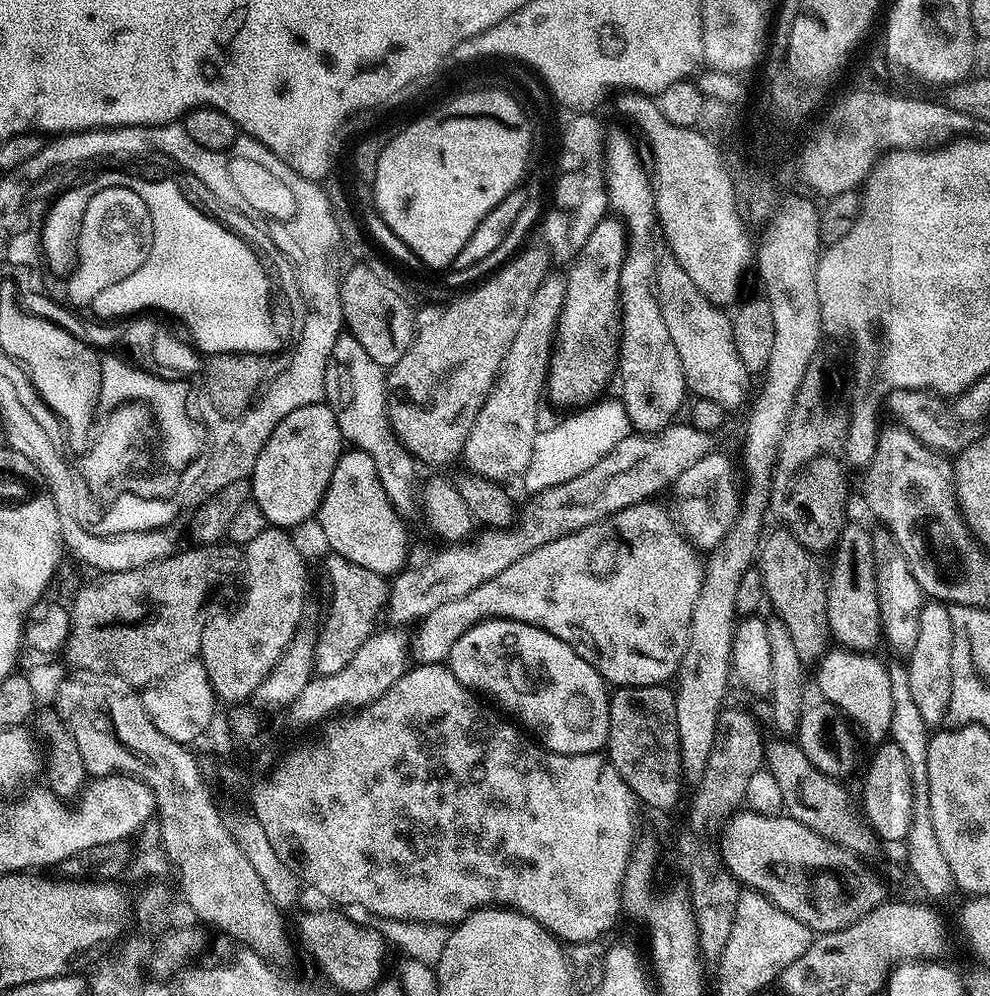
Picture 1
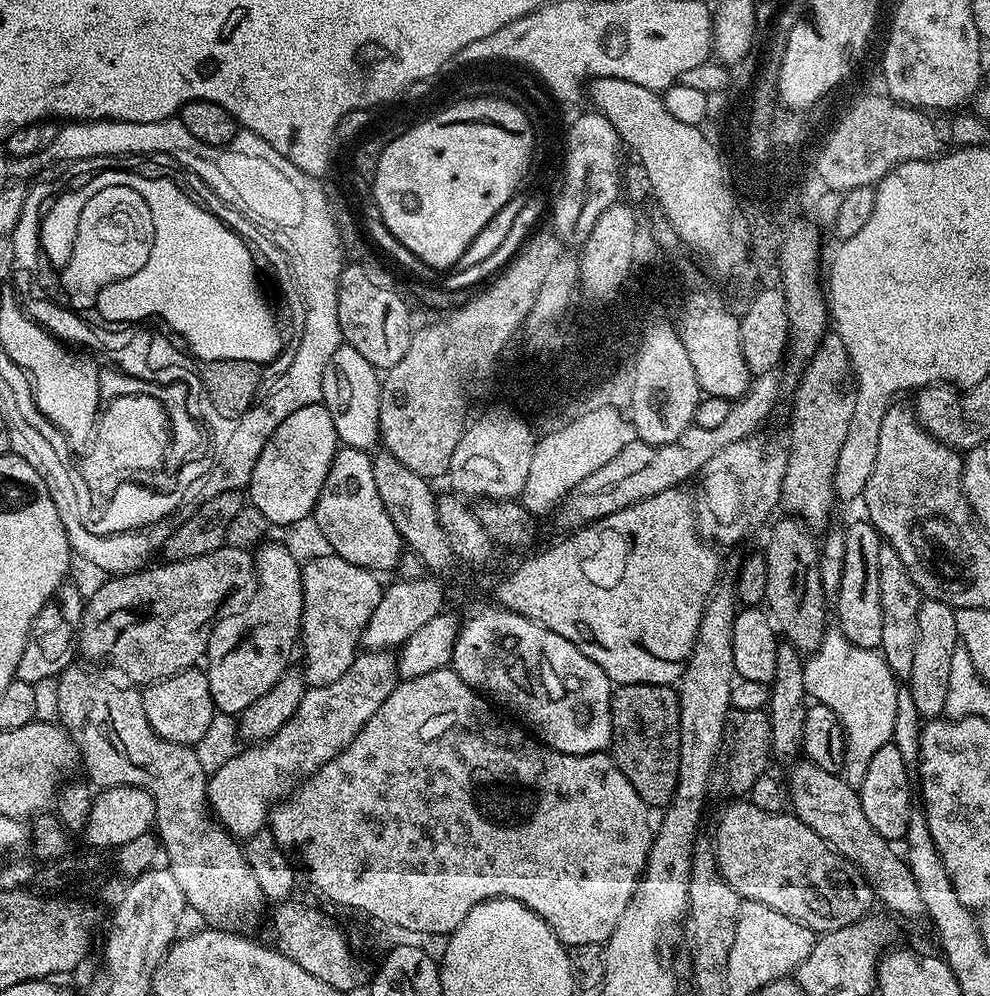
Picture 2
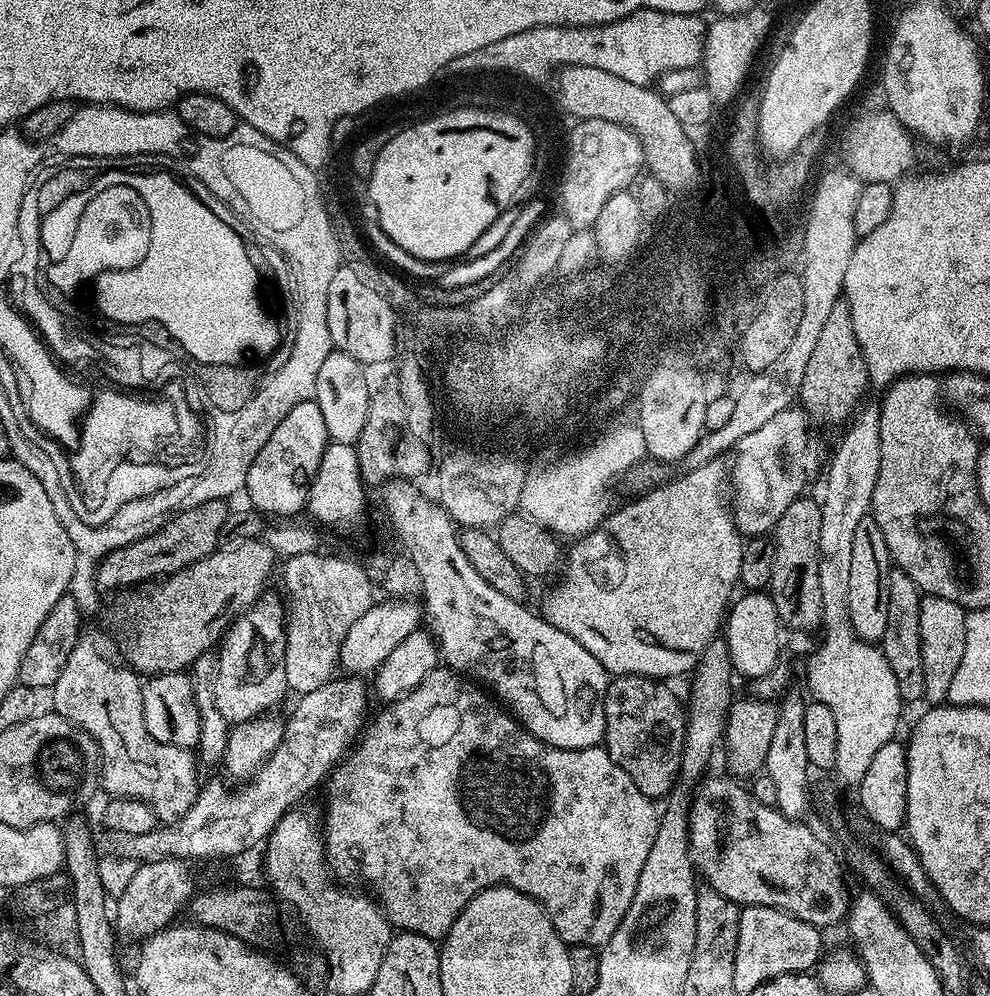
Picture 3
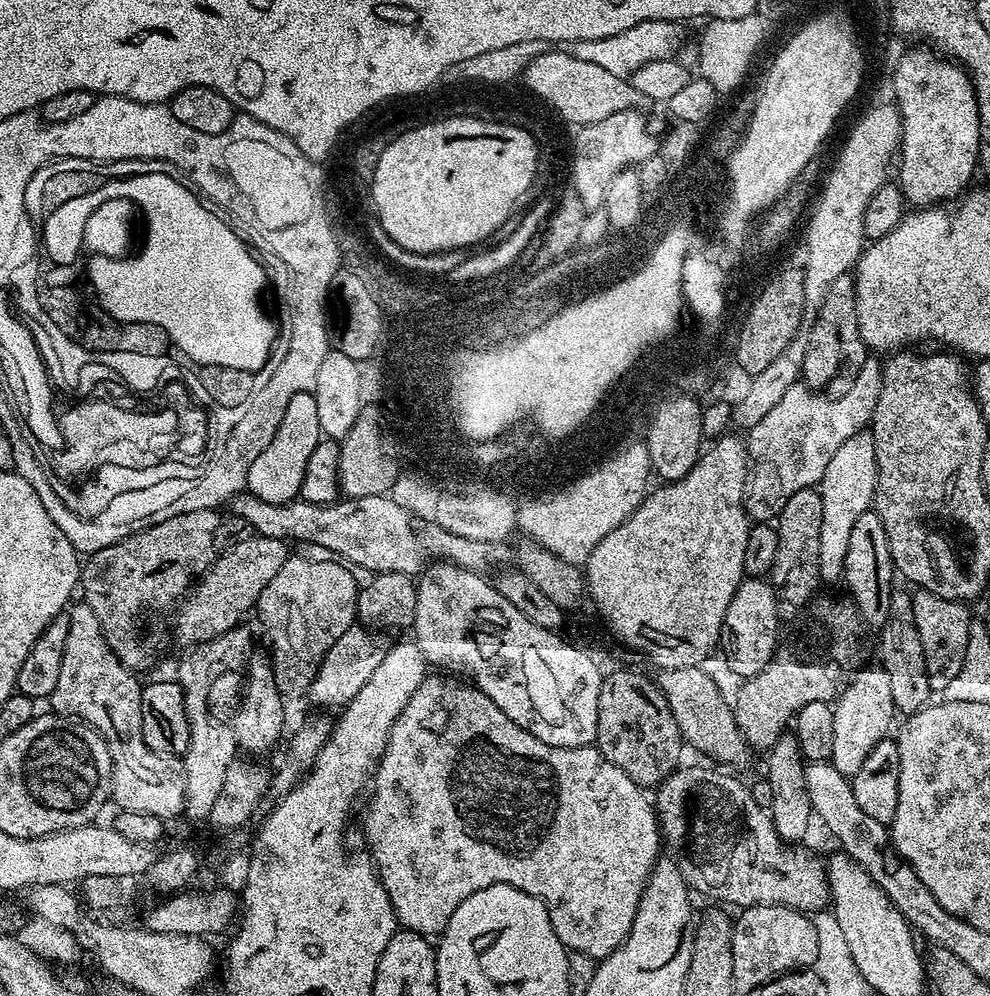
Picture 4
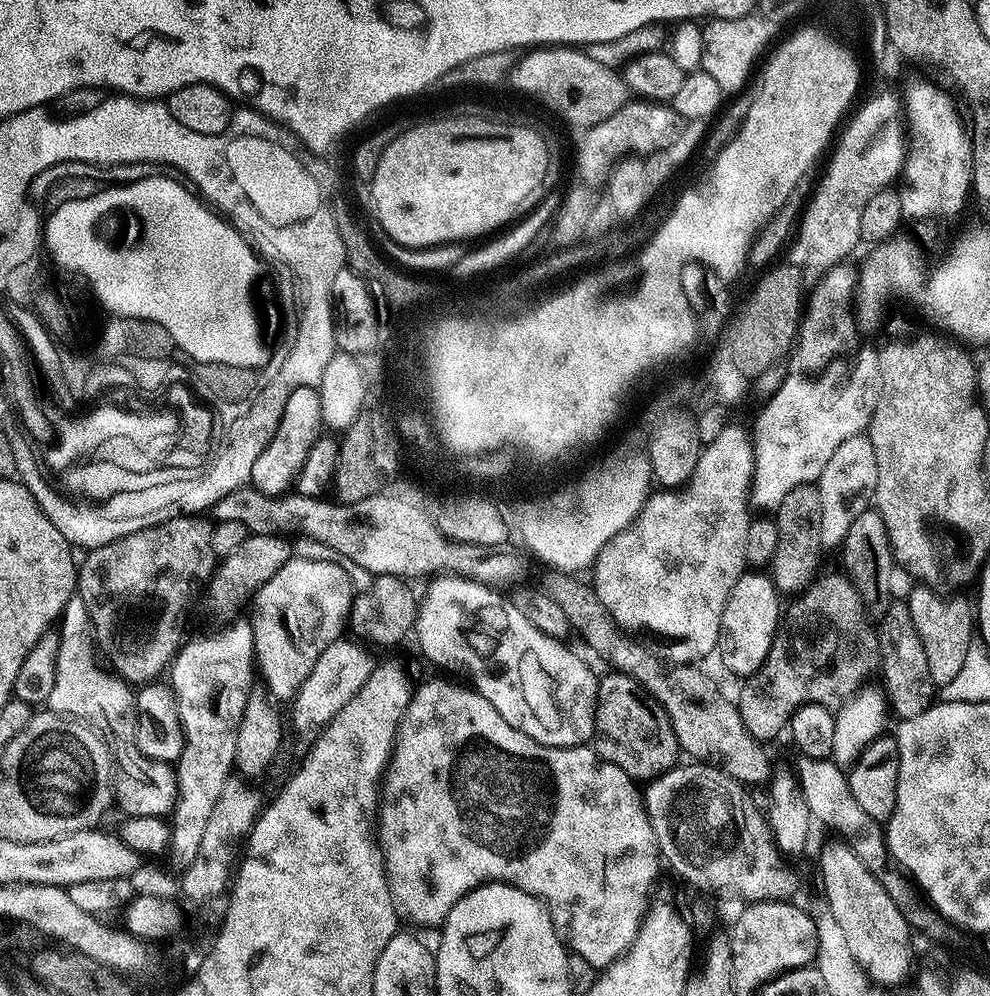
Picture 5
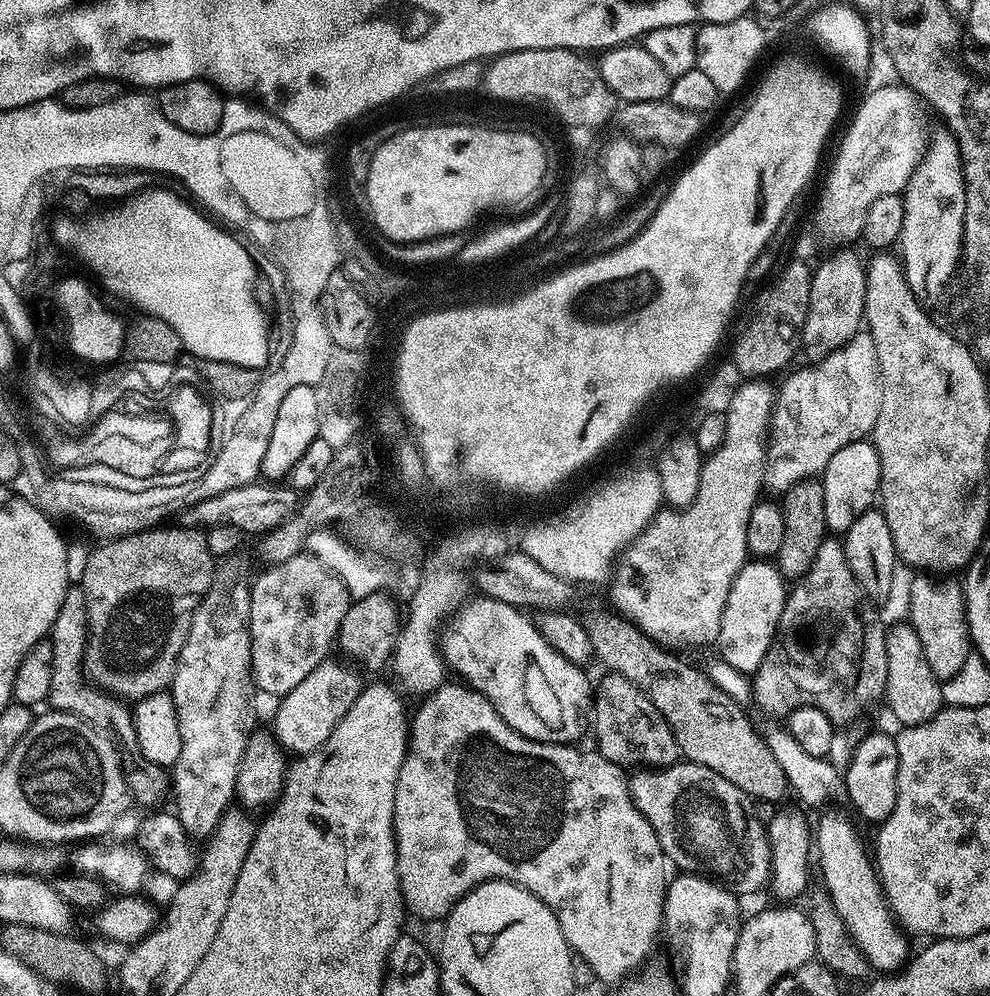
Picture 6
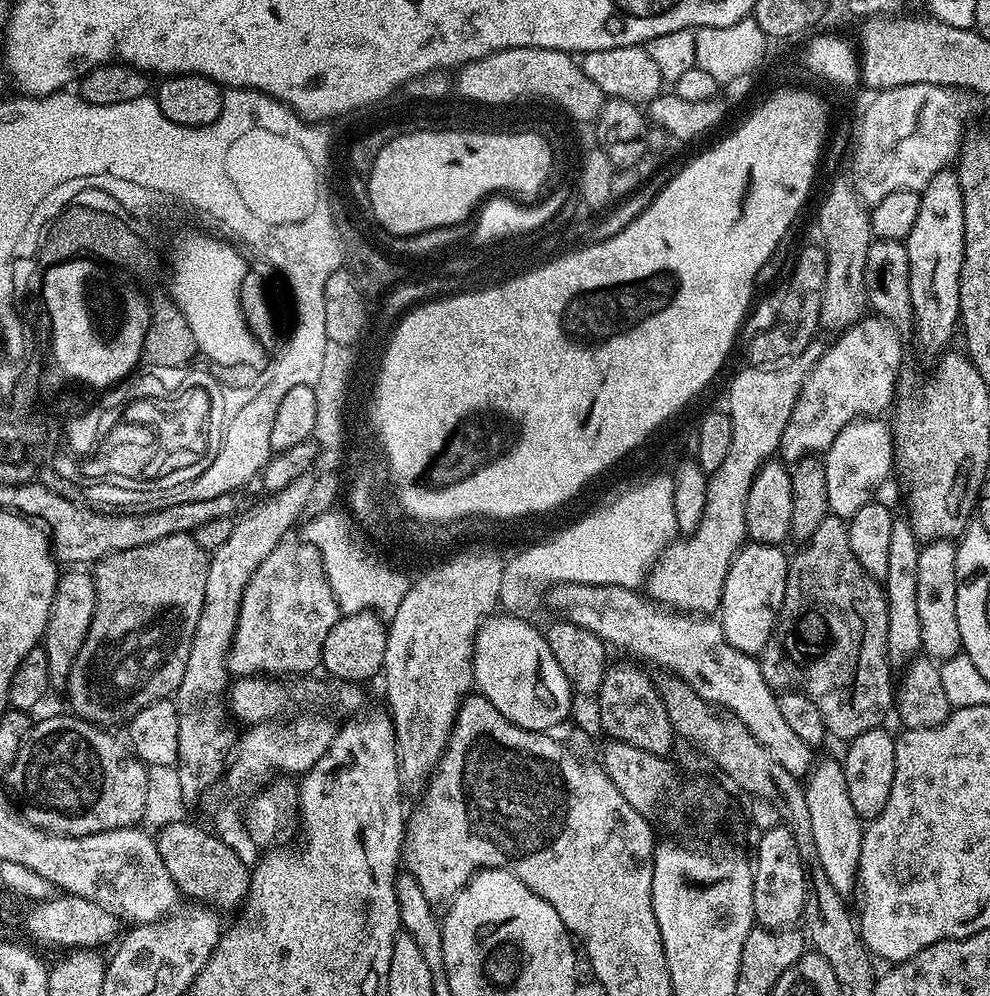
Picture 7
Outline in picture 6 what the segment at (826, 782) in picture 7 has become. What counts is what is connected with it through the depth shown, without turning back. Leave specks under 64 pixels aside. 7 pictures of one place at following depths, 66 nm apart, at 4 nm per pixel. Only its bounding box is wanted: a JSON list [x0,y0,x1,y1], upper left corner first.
[814,812,909,974]

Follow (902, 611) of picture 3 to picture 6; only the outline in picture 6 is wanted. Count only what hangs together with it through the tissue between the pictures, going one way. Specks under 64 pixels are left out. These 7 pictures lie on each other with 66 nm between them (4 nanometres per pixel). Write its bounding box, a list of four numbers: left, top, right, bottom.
[883,623,945,728]

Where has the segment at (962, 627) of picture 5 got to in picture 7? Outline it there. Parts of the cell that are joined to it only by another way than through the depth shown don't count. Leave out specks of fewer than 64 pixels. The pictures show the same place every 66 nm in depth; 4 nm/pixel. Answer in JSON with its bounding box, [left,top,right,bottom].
[918,538,961,662]

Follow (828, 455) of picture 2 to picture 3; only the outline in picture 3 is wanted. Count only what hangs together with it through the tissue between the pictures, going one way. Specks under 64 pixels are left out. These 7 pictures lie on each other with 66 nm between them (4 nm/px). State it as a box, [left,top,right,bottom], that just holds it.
[798,302,870,421]

